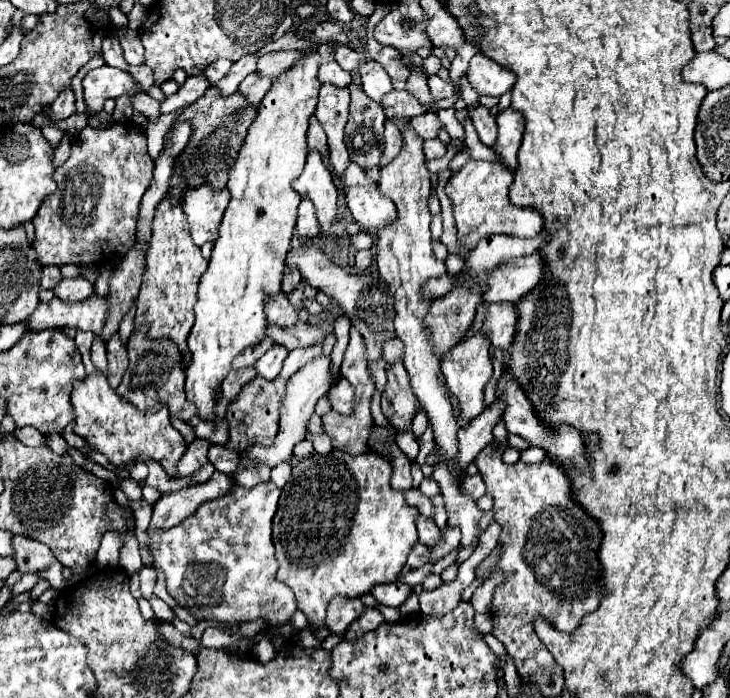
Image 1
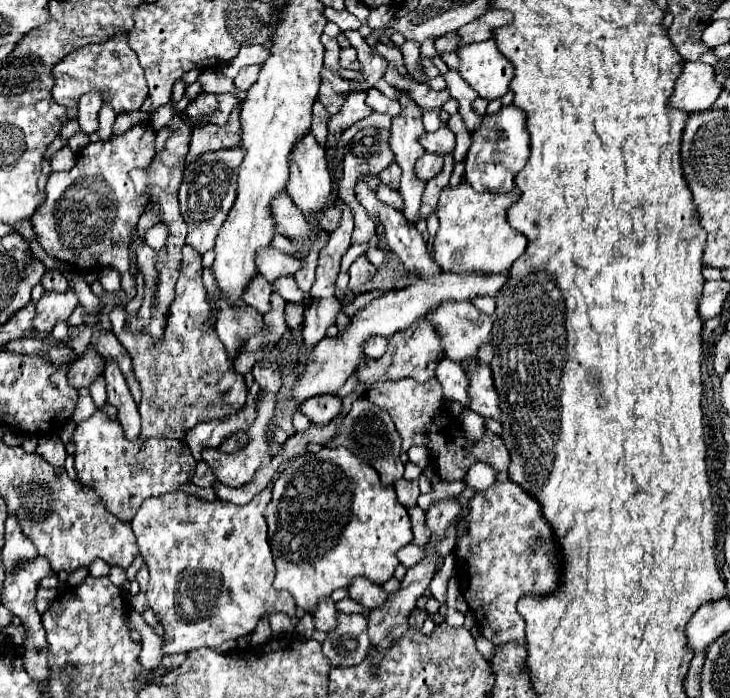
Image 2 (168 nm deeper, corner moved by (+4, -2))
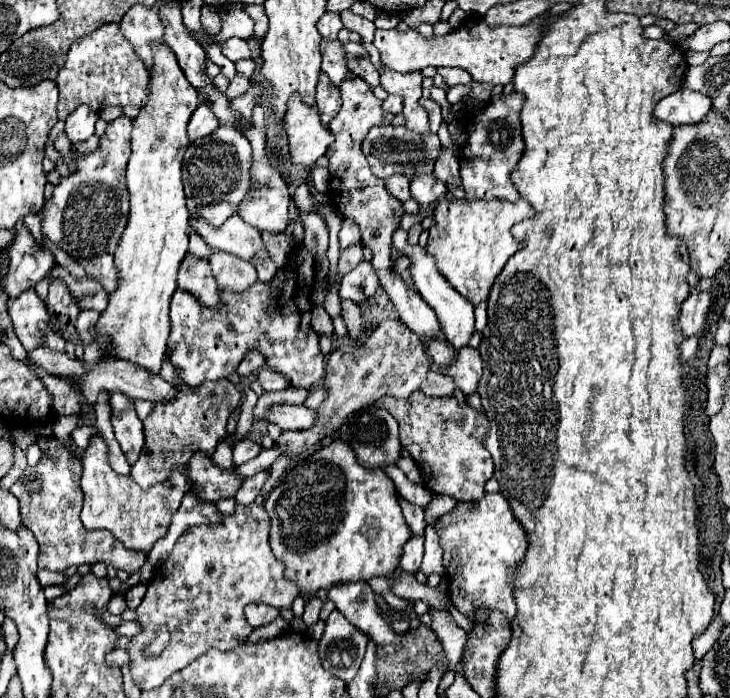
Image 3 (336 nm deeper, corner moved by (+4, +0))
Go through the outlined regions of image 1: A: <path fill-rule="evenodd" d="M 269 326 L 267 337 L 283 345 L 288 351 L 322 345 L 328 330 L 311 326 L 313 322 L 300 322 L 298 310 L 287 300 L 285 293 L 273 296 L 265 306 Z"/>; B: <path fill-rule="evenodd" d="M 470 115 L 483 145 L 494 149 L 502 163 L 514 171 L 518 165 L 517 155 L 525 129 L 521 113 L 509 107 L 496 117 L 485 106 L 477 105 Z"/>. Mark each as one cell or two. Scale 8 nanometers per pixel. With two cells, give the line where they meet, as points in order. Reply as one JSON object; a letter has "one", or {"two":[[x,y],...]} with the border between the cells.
{"A":{"two":[[300,322],[287,328],[279,327],[273,323],[269,324]]},"B":{"two":[[496,117],[497,136],[493,145],[494,148]]}}

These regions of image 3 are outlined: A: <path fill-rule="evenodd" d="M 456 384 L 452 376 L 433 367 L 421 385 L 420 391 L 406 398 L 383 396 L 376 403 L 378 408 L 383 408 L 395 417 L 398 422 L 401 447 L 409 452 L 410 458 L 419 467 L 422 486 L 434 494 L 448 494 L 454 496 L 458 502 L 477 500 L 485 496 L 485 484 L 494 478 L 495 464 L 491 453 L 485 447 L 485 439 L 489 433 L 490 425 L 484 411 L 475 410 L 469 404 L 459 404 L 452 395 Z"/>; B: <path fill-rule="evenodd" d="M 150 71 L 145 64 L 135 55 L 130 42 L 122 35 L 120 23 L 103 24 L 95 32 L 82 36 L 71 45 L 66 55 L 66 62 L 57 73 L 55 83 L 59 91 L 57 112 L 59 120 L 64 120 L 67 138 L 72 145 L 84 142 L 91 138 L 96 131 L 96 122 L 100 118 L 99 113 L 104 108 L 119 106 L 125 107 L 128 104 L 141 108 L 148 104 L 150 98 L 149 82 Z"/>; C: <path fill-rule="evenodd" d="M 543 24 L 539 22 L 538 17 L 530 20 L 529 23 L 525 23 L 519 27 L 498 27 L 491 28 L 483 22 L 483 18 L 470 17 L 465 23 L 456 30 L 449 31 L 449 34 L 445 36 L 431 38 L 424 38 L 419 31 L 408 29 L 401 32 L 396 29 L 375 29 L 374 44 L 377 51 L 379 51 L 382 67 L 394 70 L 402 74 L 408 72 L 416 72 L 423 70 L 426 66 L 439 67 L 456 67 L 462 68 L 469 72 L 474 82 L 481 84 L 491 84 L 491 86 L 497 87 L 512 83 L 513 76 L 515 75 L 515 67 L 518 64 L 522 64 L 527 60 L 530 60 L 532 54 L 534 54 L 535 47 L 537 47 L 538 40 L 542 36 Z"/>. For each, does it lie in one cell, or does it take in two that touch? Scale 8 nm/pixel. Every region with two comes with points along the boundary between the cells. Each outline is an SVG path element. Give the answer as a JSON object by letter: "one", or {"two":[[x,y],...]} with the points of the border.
{"A":{"two":[[419,391],[428,395],[451,396]]},"B":{"two":[[98,113],[87,104],[81,103],[64,121]]},"C":"one"}

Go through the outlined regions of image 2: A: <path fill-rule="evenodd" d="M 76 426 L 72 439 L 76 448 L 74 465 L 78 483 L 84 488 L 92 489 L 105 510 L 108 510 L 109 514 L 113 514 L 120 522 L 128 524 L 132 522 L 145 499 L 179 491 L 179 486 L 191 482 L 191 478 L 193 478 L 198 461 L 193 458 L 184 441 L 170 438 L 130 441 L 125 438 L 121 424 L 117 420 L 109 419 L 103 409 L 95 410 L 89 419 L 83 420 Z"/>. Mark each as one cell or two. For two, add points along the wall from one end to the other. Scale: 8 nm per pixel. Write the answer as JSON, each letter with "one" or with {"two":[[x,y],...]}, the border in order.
{"A":"one"}

